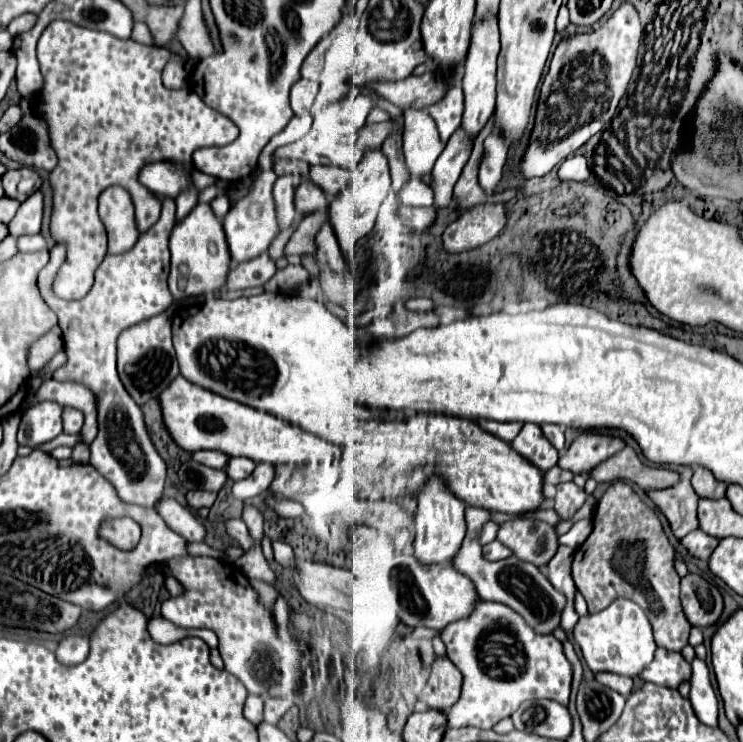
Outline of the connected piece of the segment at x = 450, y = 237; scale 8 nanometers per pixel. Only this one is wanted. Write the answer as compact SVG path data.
M479 204L463 212L455 222L451 222L443 234L443 244L447 252L473 250L489 240L493 240L507 222L507 208L499 204Z

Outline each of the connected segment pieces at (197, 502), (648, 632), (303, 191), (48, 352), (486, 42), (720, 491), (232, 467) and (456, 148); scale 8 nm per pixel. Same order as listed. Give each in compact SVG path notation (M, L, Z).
M193 490L193 492L187 492L187 504L195 510L199 508L211 508L213 502L215 502L217 494L213 492L207 492L207 490Z
M617 598L609 608L589 614L579 618L573 636L577 644L581 646L583 658L587 666L593 672L615 672L621 676L639 676L643 668L653 660L653 654L657 650L651 622L647 620L647 614L639 604L627 600L627 598Z
M303 180L295 188L295 210L297 210L297 214L307 216L311 212L321 210L323 206L327 206L327 198L317 184L311 184L311 180Z
M59 326L51 328L51 332L41 336L39 340L35 340L35 344L31 344L31 348L29 348L29 358L27 358L27 364L29 364L31 372L41 370L55 356L55 352L61 346L63 346L63 336L61 336Z
M483 20L483 24L473 26L471 46L465 58L465 78L463 78L463 92L465 92L465 114L463 114L463 128L477 136L485 122L491 118L495 110L495 72L497 72L497 56L499 56L499 28L495 20Z
M701 466L695 468L691 482L693 482L695 492L701 498L723 498L725 496L725 490L727 490L727 484L725 482L715 480L715 476L707 468L701 468Z
M229 458L227 462L227 476L231 480L243 480L255 470L255 462L249 458Z
M457 128L431 170L431 176L433 176L431 188L435 190L437 208L449 206L451 196L453 196L453 186L455 186L457 178L461 176L461 170L467 164L471 150L473 150L473 146L467 144L467 140L463 140L463 132L459 132L459 128Z

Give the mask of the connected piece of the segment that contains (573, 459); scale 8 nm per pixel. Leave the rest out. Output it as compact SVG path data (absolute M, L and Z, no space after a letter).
M581 432L569 450L559 458L559 466L573 474L589 474L599 462L615 456L625 448L625 442L617 436L595 432Z

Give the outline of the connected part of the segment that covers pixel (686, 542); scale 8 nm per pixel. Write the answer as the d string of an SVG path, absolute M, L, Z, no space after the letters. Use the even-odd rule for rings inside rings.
M691 532L685 538L681 538L681 544L689 550L691 556L695 556L699 560L707 560L711 556L711 552L717 548L719 540L711 538L705 532Z

